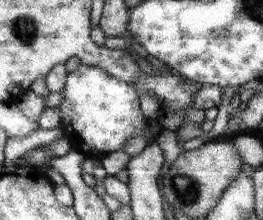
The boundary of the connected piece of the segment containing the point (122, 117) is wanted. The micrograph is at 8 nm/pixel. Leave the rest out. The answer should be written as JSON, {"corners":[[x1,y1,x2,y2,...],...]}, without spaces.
{"corners":[[80,64,74,72,68,72,62,93,64,100,57,107,61,115,61,128,72,149,87,156,101,157,123,149,129,139,147,131,148,119,140,110,136,88,108,75,99,67]]}

